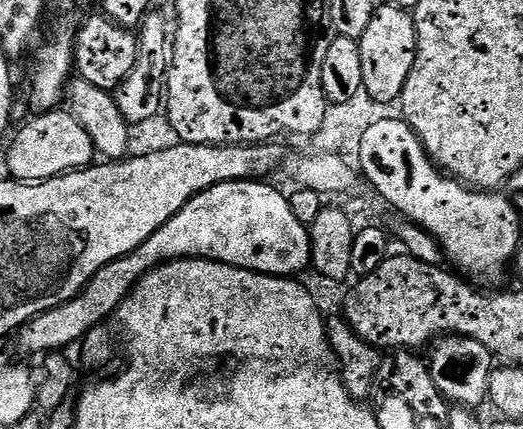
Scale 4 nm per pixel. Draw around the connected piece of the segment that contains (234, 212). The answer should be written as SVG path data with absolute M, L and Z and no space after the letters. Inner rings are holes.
M262 179L254 180L230 180L214 184L209 190L198 192L187 205L161 230L157 230L137 250L109 262L76 294L69 302L57 306L53 310L43 312L40 316L34 316L28 320L21 329L18 337L19 344L27 352L39 352L48 354L67 350L70 344L78 345L89 330L100 327L104 322L116 315L120 304L131 295L136 284L151 271L161 264L167 264L170 260L182 260L184 258L198 258L201 260L215 260L218 264L228 264L234 268L244 268L250 272L259 272L263 276L294 277L295 272L305 269L311 263L311 233L306 223L299 221L297 213L291 209L291 204L271 184L263 184Z

